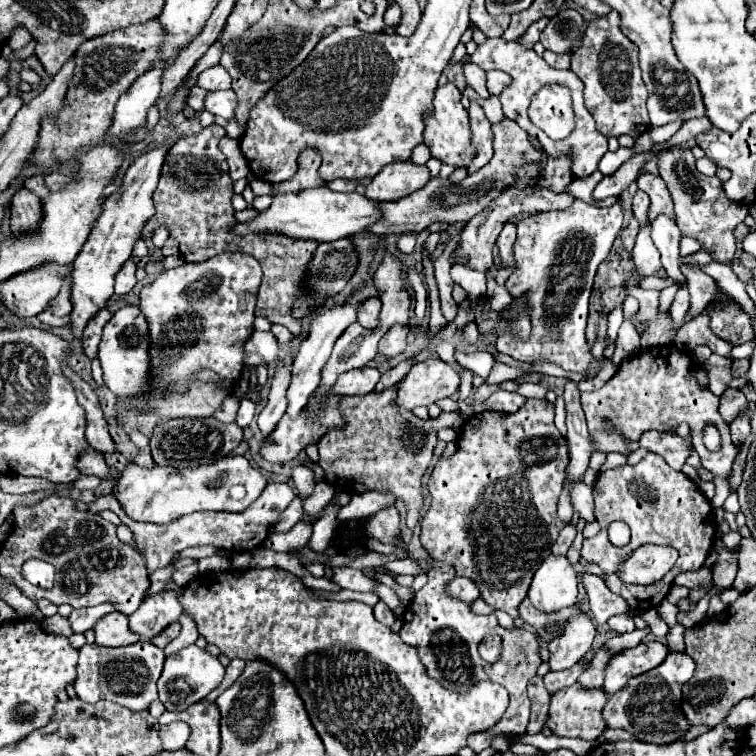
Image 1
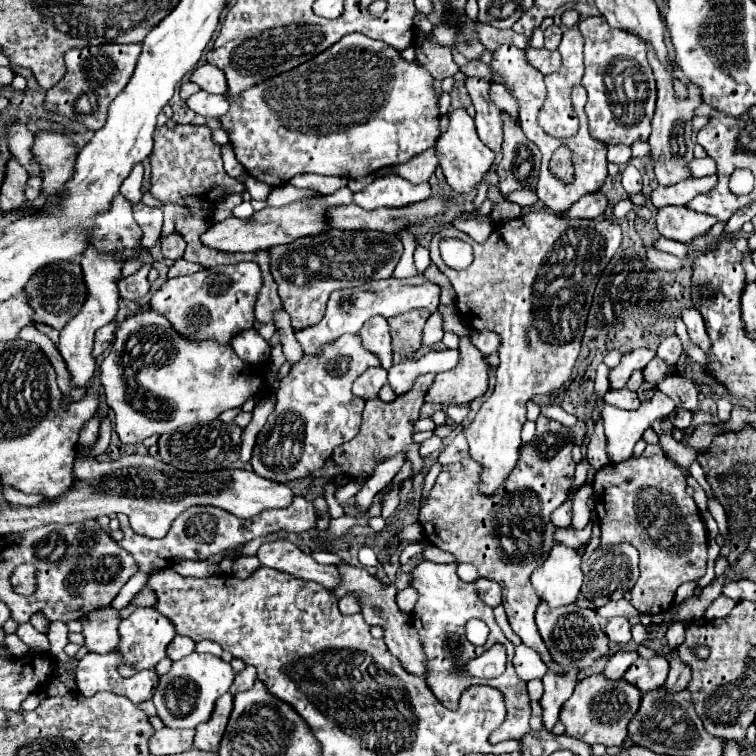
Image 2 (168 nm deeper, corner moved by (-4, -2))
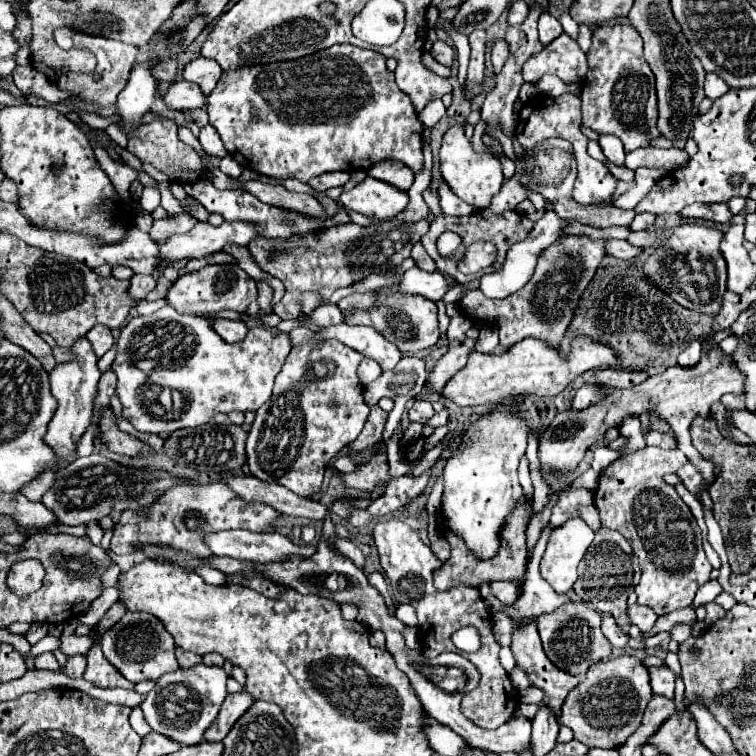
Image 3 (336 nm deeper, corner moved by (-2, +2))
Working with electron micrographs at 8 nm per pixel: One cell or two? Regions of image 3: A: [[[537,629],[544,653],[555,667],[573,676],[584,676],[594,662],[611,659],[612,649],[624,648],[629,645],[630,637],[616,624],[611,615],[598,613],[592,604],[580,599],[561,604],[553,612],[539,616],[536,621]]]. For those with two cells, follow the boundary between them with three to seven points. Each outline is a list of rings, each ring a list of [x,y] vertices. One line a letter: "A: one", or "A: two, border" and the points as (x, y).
A: two, border (602, 615), (600, 629), (612, 647)

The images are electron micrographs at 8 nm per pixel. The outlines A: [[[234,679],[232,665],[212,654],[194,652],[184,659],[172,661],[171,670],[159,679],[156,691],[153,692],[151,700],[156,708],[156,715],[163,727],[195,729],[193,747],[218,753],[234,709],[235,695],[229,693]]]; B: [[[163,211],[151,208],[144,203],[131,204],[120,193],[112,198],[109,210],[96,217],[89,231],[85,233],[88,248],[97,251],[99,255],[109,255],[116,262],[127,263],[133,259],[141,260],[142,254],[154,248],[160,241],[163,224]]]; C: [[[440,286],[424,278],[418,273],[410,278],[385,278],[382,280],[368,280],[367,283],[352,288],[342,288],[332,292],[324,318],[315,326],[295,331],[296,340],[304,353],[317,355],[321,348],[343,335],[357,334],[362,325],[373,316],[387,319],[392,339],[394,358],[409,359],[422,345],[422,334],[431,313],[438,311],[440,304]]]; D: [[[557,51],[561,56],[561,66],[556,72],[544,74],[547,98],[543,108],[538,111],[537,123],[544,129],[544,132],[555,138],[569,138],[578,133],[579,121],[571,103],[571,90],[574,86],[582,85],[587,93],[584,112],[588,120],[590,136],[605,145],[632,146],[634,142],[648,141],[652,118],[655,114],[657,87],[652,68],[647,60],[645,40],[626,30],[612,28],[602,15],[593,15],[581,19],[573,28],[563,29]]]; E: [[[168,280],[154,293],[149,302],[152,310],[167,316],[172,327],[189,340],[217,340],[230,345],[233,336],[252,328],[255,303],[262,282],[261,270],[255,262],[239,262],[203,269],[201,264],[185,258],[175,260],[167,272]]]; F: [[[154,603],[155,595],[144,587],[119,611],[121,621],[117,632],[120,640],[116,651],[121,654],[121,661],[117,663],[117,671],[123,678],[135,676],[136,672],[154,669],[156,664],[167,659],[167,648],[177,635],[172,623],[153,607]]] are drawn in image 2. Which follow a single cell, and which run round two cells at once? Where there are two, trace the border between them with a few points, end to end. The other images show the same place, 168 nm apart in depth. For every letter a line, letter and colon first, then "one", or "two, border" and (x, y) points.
A: two, border (228, 693), (224, 693), (215, 702), (210, 718), (194, 728)
B: two, border (133, 204), (131, 206), (132, 214), (142, 233), (142, 243), (148, 249)
C: two, border (431, 312), (425, 307), (416, 307), (397, 313), (387, 319)
D: two, border (577, 26), (584, 42), (582, 50), (584, 70), (580, 80), (581, 84)
E: two, border (202, 269), (185, 274), (168, 279)
F: two, border (152, 607), (136, 607), (126, 617), (121, 619)

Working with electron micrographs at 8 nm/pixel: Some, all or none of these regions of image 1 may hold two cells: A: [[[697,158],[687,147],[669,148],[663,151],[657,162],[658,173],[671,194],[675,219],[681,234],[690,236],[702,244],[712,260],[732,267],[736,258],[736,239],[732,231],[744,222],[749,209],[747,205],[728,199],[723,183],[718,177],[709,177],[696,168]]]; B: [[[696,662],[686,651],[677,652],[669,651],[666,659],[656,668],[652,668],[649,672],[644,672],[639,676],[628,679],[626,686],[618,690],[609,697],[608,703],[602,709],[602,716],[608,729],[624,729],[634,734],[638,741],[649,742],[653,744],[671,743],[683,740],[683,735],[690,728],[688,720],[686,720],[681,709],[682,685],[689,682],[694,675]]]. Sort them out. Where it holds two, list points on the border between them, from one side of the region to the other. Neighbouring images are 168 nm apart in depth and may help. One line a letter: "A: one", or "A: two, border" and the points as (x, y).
A: one
B: one

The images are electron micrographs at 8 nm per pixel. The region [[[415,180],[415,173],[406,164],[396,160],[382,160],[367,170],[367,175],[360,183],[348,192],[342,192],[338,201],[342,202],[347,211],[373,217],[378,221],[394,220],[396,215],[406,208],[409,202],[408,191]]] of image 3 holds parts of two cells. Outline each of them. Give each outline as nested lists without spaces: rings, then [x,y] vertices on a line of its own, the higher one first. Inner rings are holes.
[[[382,160],[377,162],[367,170],[367,175],[382,183],[388,183],[399,191],[409,191],[415,180],[415,173],[407,168],[406,164],[396,160]]]
[[[365,176],[348,192],[342,192],[338,201],[347,211],[373,217],[378,221],[394,220],[409,202],[408,191],[399,191],[382,180]]]

